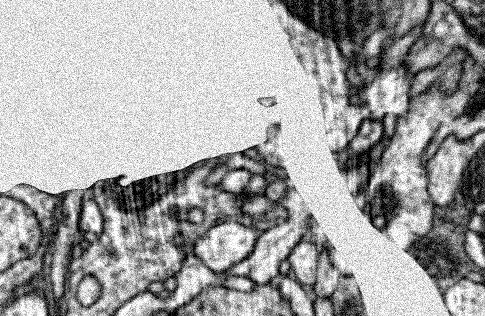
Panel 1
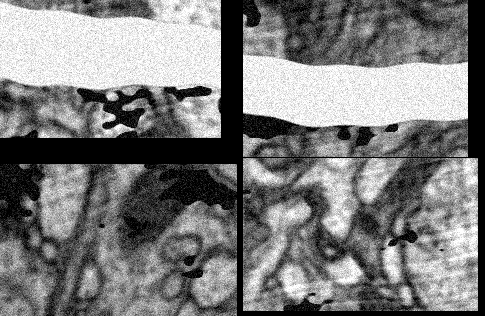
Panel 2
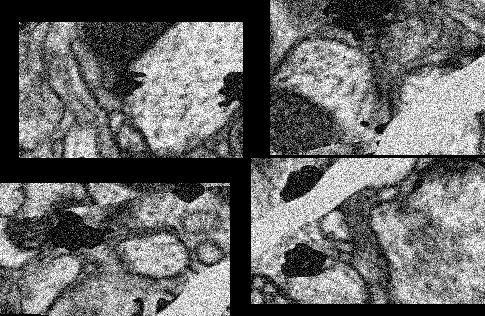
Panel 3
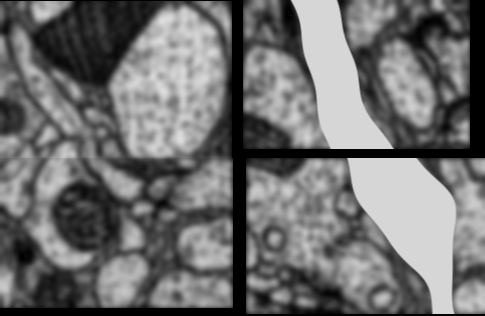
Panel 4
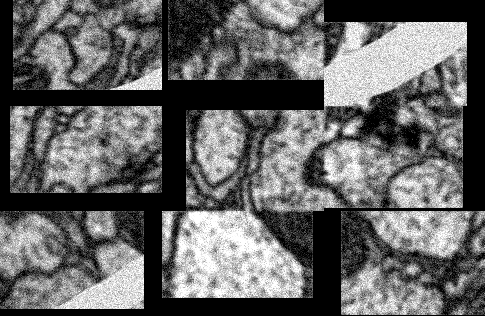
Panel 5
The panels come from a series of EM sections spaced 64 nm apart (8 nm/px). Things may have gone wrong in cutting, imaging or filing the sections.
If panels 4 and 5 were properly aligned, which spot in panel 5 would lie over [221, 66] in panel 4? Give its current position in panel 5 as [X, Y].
[184, 264]

